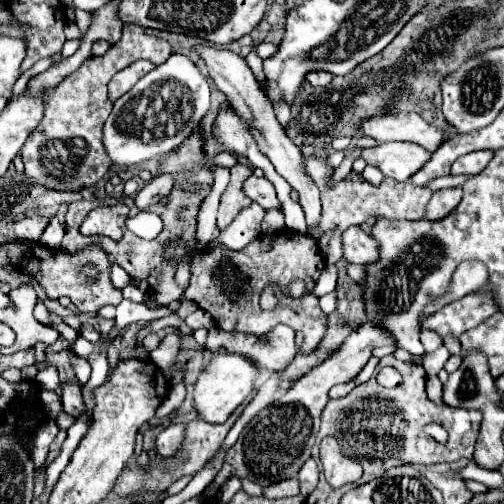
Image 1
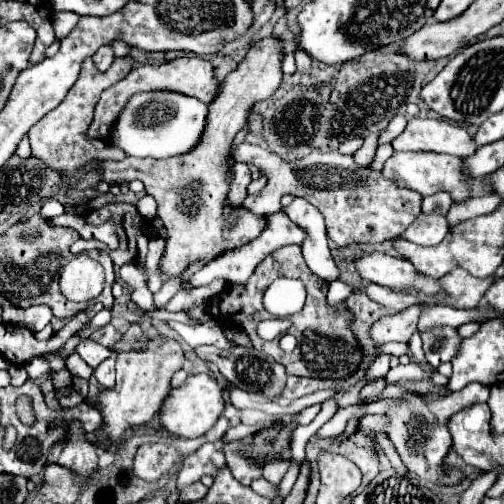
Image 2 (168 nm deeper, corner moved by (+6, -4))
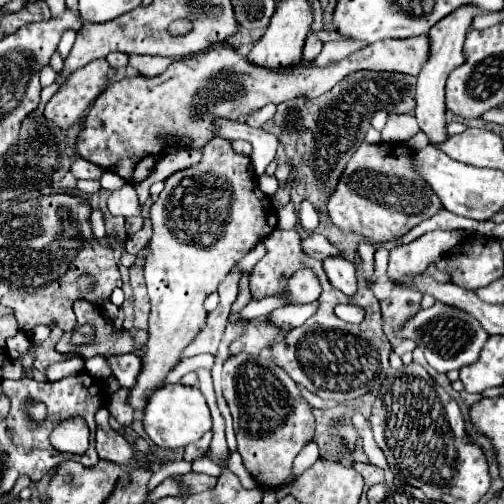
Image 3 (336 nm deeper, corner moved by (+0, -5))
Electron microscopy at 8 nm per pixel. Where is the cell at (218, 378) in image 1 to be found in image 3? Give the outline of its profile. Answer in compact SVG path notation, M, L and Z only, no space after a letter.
M168 384L156 390L152 398L148 398L148 406L142 412L142 426L148 438L156 446L176 450L200 440L212 428L212 418L210 418L208 404L198 388L188 388L182 384Z

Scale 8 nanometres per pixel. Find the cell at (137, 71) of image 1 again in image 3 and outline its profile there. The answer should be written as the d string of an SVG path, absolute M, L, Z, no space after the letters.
M402 38L370 44L340 62L312 66L308 60L296 62L288 70L264 70L252 66L234 48L216 46L194 58L178 60L156 78L134 76L110 84L90 106L82 120L76 152L92 164L112 170L130 184L146 180L158 158L170 148L200 150L214 136L214 120L246 120L266 104L286 102L298 96L318 98L356 70L400 72L416 76L428 58L428 38Z

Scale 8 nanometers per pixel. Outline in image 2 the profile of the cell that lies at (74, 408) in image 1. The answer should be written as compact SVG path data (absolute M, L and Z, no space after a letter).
M68 423L68 433L70 437L66 439L66 445L58 463L80 475L88 475L96 471L98 469L96 447L90 441L86 441L86 437L82 437L82 429L78 429L78 425Z

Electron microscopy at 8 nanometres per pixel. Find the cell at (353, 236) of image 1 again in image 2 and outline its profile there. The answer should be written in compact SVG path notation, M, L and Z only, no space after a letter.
M364 251L354 257L354 265L362 279L378 283L388 289L416 287L424 295L434 295L440 291L440 287L434 279L418 275L416 269L408 261L396 259L382 251Z

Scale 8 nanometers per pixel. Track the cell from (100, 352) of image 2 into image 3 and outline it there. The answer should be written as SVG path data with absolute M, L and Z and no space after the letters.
M124 354L124 356L112 356L108 358L114 376L122 384L122 388L132 388L136 384L136 378L142 370L142 362L134 354Z

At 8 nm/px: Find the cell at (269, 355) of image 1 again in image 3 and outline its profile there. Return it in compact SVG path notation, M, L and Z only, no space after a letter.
M238 354L226 360L222 370L222 396L234 418L234 432L238 440L238 452L242 456L244 468L252 474L262 490L276 490L292 476L292 462L296 454L314 438L314 416L312 408L304 400L298 384L278 368L270 358L254 358L248 354Z

